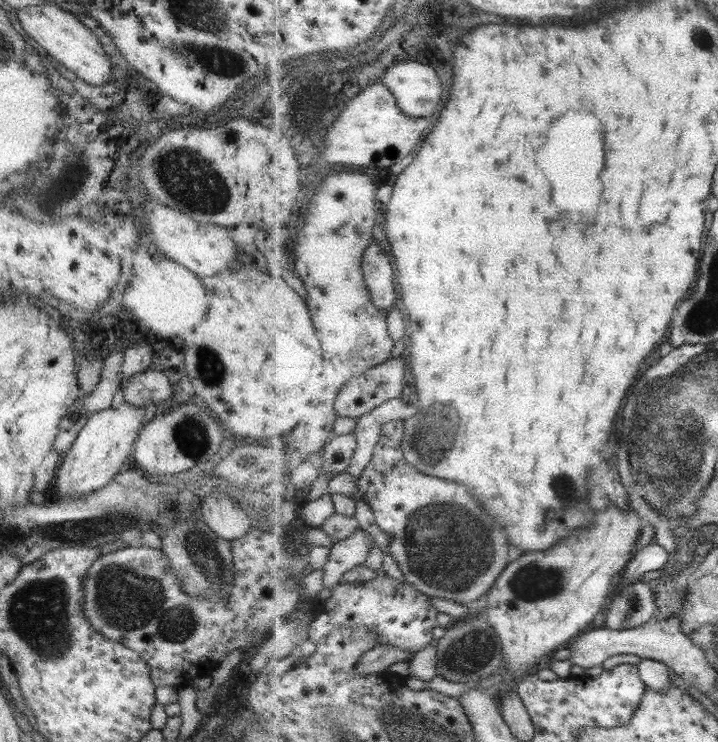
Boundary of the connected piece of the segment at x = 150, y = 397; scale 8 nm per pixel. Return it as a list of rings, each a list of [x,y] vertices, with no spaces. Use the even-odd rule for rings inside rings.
[[[143,370],[125,381],[121,378],[119,390],[122,391],[125,403],[146,408],[155,402],[162,405],[177,392],[168,382],[168,378],[158,370]]]

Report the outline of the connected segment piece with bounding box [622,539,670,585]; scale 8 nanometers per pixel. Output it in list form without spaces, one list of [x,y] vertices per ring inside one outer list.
[[[654,539],[650,546],[638,550],[623,575],[622,585],[631,585],[641,580],[641,576],[659,570],[662,572],[670,562],[670,552]]]

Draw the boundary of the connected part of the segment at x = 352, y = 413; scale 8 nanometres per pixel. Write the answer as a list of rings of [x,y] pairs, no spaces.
[[[404,356],[380,363],[380,366],[375,366],[372,370],[369,370],[366,374],[358,374],[356,378],[353,378],[346,386],[343,387],[342,392],[339,394],[336,408],[339,416],[349,416],[352,418],[360,419],[361,416],[370,414],[378,406],[382,406],[389,400],[400,398],[408,386],[408,380],[406,380],[406,359]]]

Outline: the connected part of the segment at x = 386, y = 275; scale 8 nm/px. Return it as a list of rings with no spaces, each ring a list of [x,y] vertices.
[[[374,240],[372,248],[367,250],[363,268],[367,275],[373,301],[380,308],[393,311],[398,306],[397,276],[394,262],[386,254],[382,242]]]

